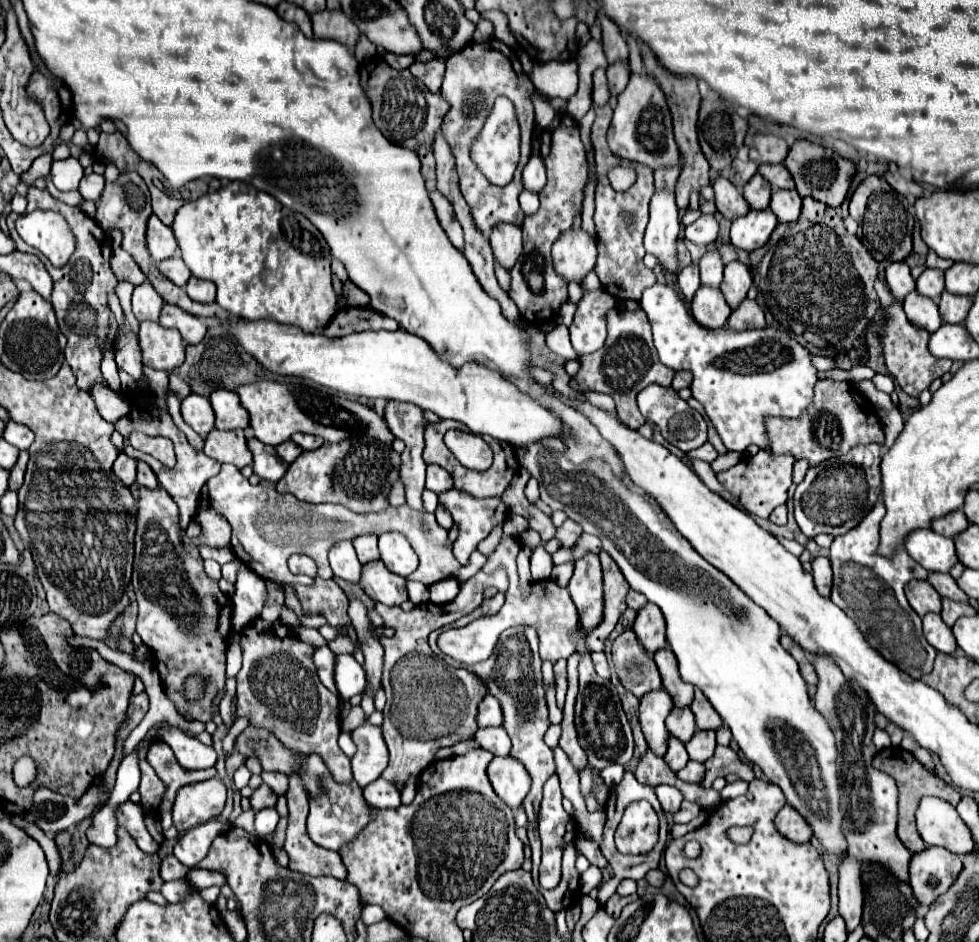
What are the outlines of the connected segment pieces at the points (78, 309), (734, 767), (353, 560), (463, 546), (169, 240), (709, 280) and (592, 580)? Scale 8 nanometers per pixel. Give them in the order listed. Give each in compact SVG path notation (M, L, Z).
M30 187L26 197L28 197L28 209L26 211L52 209L52 211L62 213L66 217L66 221L70 223L72 231L76 233L78 241L80 241L76 253L70 257L68 265L62 267L62 269L54 267L48 259L44 259L44 265L46 265L50 277L54 279L52 307L56 311L58 327L68 339L64 355L66 355L66 361L76 375L76 385L82 391L90 391L92 385L96 385L96 383L108 385L108 381L102 377L100 363L104 359L104 345L108 341L108 329L110 329L110 319L112 319L112 311L108 307L108 293L112 293L116 289L116 283L118 283L118 279L114 277L110 263L108 263L110 253L104 247L104 241L108 239L108 235L84 211L54 199L48 191L40 191L36 187Z
M716 747L716 753L704 763L706 765L706 777L702 781L702 787L710 789L712 781L716 777L726 777L728 773L736 773L739 779L750 782L755 778L752 767L740 761L738 753L734 753L730 747Z
M352 541L336 543L330 549L330 567L334 571L334 577L344 579L346 583L358 583L360 581L362 565L360 565L360 561L356 557Z
M450 489L438 497L440 503L450 511L454 523L460 527L460 535L454 541L454 555L462 565L466 565L476 545L508 517L508 509L498 497L474 499L472 495L456 489Z
M152 215L148 221L146 241L148 241L148 249L150 249L152 259L158 263L174 257L178 253L178 243L176 243L172 229L166 227L156 215Z
M716 251L704 255L704 259L700 261L700 281L702 285L708 285L708 287L720 287L722 283L722 259Z
M586 553L576 561L568 591L580 613L582 627L592 631L602 621L602 569L596 553Z

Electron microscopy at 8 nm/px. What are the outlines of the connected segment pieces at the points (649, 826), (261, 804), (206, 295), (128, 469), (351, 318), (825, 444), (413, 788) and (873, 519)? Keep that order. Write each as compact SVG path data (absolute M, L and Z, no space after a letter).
M636 801L624 811L614 835L616 849L624 855L642 855L652 851L658 841L658 815L646 801Z
M260 785L254 793L252 793L252 797L250 797L250 803L252 803L252 809L254 811L260 811L260 809L266 809L266 807L274 807L276 805L276 795L274 795L274 791L270 791L270 787L268 785Z
M190 277L184 291L190 295L190 299L194 299L198 303L214 303L216 301L216 285L212 281Z
M118 455L118 459L114 461L114 467L112 467L114 475L126 485L130 487L134 481L136 481L136 461L128 455Z
M352 307L352 309L340 309L338 315L330 321L330 325L324 329L324 335L328 337L342 337L350 333L360 331L396 331L398 323L390 317L384 317L368 307Z
M824 379L816 383L812 405L800 417L766 417L764 425L770 441L770 451L774 455L786 453L796 459L806 459L810 467L830 457L842 457L856 445L884 445L884 431L876 415L876 407L850 383L834 379Z
M410 778L401 791L401 801L404 805L409 805L413 800L417 793L418 789L418 779Z
M878 501L874 509L864 517L856 531L846 533L846 537L836 537L830 547L830 561L834 569L832 601L858 623L860 631L866 635L868 643L876 647L886 659L898 665L914 679L932 671L936 649L922 635L922 621L916 611L908 605L904 587L912 579L926 579L928 571L922 569L904 547L898 547L892 559L876 555L878 547L878 527L884 517L884 503Z

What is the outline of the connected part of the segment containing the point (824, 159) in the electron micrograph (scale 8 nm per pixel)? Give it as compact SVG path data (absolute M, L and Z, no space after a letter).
M796 141L790 147L790 153L786 157L786 167L794 177L796 191L800 193L800 197L814 197L816 201L822 201L830 207L842 205L850 189L850 181L856 173L856 167L850 159L844 159L832 149L826 149L822 145L814 145L808 141Z

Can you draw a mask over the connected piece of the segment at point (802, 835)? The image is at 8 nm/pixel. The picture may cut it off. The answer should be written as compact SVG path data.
M784 805L776 815L776 827L782 835L786 835L794 843L808 843L812 837L808 821L790 805Z

